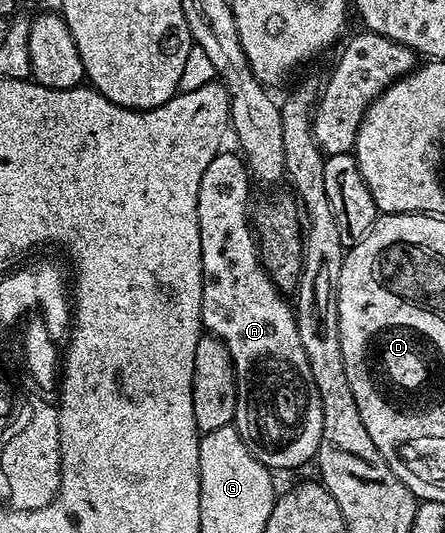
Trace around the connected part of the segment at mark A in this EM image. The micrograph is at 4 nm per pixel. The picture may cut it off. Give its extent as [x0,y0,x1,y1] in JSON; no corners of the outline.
[198,152,322,470]

